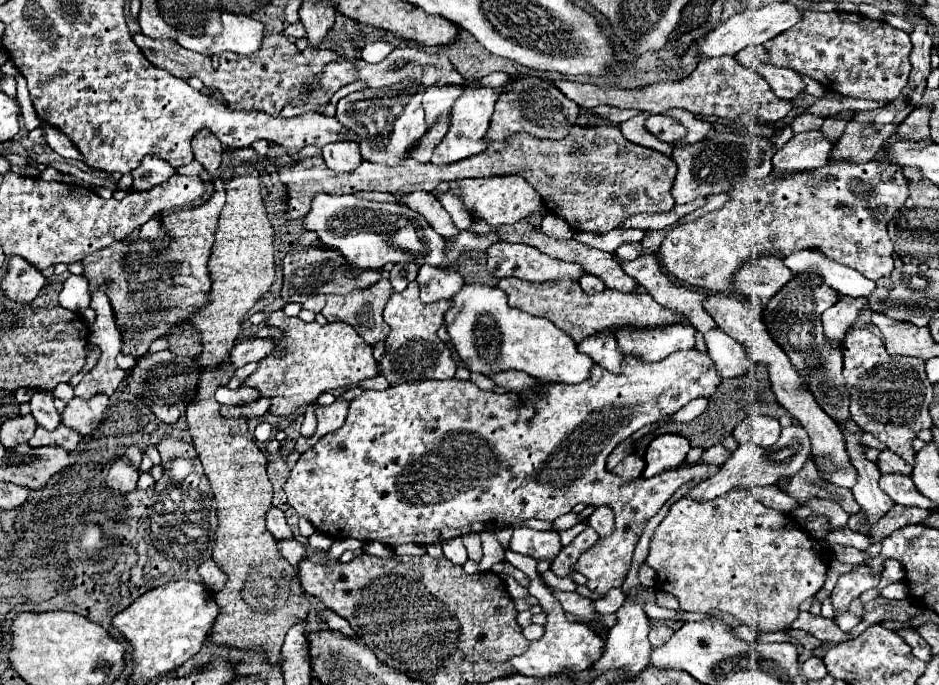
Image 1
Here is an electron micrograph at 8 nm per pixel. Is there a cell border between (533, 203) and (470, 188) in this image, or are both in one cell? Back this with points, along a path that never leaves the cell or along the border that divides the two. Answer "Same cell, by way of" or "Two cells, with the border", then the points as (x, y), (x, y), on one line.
Same cell, by way of (479, 196)

